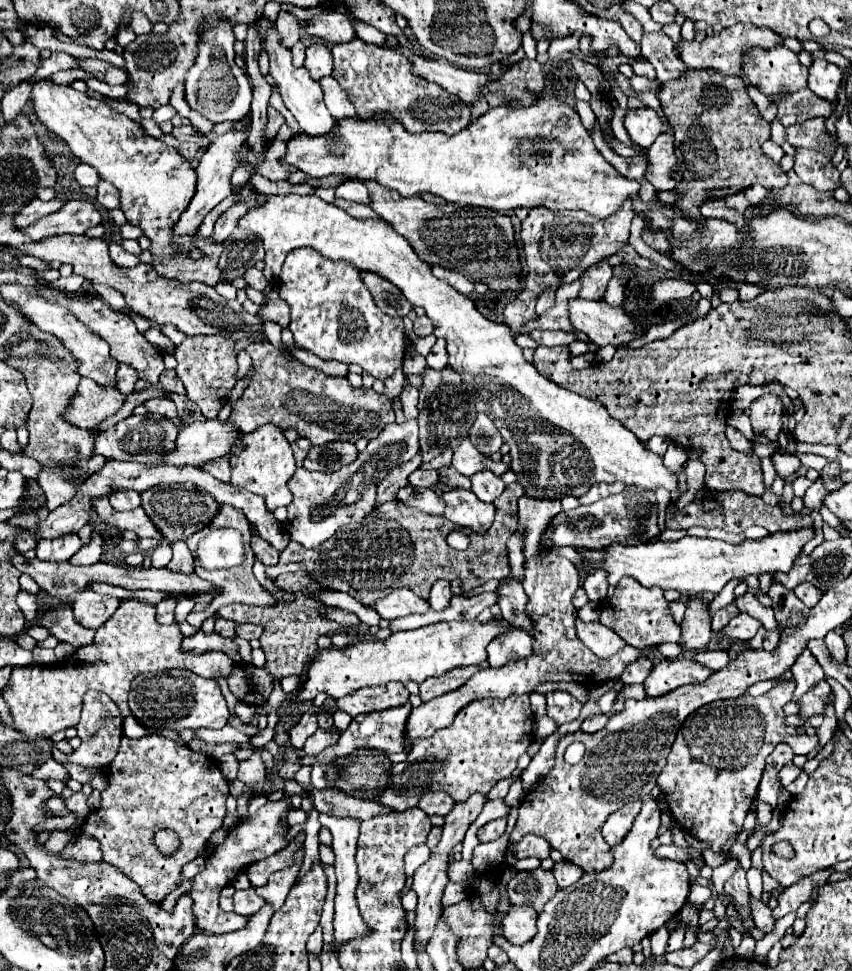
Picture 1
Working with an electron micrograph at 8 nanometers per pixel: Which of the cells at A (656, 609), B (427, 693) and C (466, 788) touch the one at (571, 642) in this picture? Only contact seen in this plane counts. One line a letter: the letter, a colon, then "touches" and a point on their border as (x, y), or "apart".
A: touches (637, 647)
B: touches (457, 687)
C: touches (459, 710)

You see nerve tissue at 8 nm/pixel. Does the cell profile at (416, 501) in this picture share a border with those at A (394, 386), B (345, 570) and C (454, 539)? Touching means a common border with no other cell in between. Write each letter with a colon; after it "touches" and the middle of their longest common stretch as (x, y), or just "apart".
A: apart
B: touches (417, 509)
C: apart

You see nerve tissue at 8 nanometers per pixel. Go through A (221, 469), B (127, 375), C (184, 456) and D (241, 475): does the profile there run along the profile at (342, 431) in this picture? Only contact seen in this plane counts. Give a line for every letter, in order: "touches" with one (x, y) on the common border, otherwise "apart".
A: apart
B: apart
C: touches (235, 424)
D: touches (263, 425)

